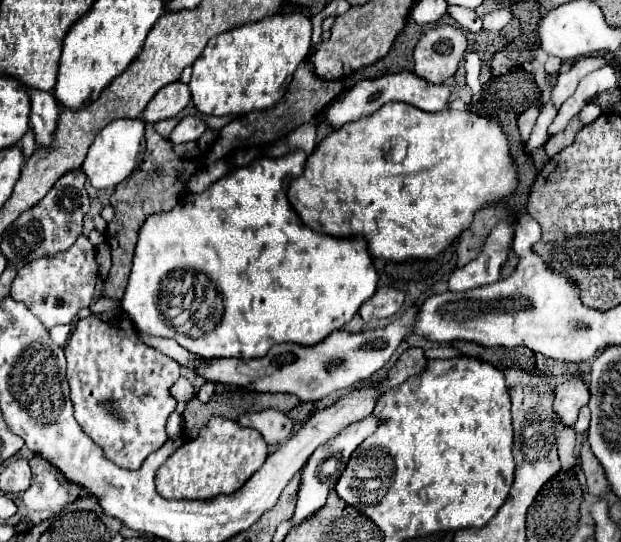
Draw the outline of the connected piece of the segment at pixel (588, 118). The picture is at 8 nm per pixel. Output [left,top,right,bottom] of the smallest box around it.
[578,102,602,126]

